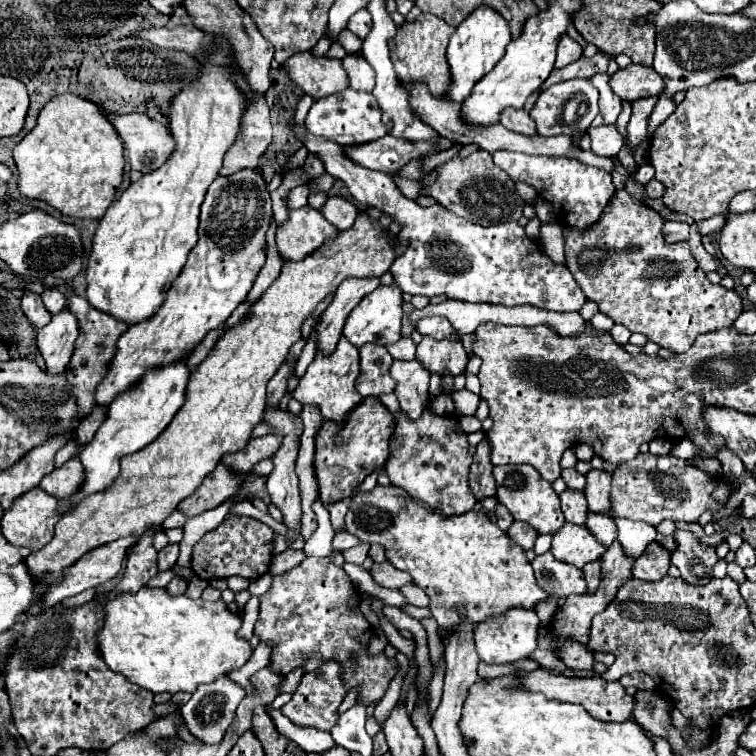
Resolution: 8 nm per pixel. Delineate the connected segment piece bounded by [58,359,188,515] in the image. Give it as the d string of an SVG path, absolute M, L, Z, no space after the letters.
M184 359L178 363L148 371L144 375L144 379L140 381L140 385L136 385L134 389L130 389L126 393L120 393L112 401L112 405L108 407L108 413L106 413L106 421L102 421L94 439L78 455L84 465L84 483L74 495L58 501L58 515L72 511L86 495L98 493L112 485L112 481L120 473L120 459L124 455L136 453L136 451L144 449L146 445L150 445L166 429L166 425L174 419L174 415L178 413L178 409L184 403L186 383L188 383L188 367L186 367L186 359Z

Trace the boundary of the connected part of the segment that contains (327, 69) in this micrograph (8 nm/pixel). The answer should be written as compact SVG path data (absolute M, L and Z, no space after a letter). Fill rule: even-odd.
M310 51L290 57L282 65L282 71L286 71L290 79L314 99L340 93L348 87L348 75L342 69L342 61L314 57Z

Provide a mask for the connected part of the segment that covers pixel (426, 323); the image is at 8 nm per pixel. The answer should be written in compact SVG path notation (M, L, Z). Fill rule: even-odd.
M430 315L430 317L420 319L414 329L416 329L420 335L428 335L428 337L432 337L432 339L436 339L436 341L440 341L440 339L444 339L444 337L450 337L450 335L456 337L456 333L454 333L450 321L448 321L446 317L440 317L440 315Z

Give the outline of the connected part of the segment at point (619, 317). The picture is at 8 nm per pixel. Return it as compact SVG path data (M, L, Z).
M626 189L616 191L614 197L610 199L610 205L606 205L602 217L592 227L584 231L576 231L564 225L566 267L574 275L584 295L590 301L594 301L604 315L614 319L614 323L624 325L632 333L646 335L648 341L654 341L656 345L668 351L686 353L686 349L692 347L694 339L700 333L708 333L732 325L738 319L738 315L744 311L744 303L734 289L712 285L706 279L706 271L700 269L686 241L668 245L660 231L662 225L664 219L654 209L646 209L646 205L638 205L638 201L634 201L634 197L626 193Z

